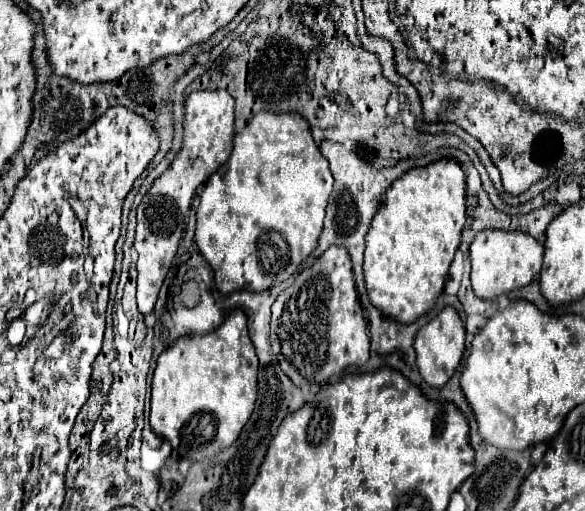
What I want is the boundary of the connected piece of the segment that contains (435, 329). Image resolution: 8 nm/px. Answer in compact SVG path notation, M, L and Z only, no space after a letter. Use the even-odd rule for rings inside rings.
M444 308L434 320L430 320L424 328L420 328L416 340L414 340L414 350L416 350L416 362L420 368L420 376L424 378L426 384L434 388L442 388L454 374L456 366L462 360L464 354L464 324L454 308Z

